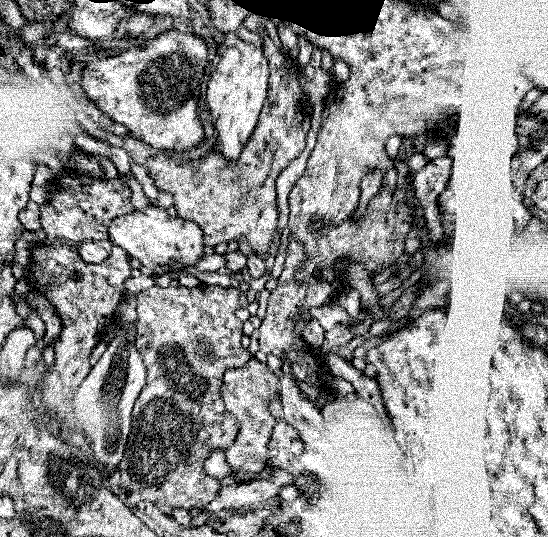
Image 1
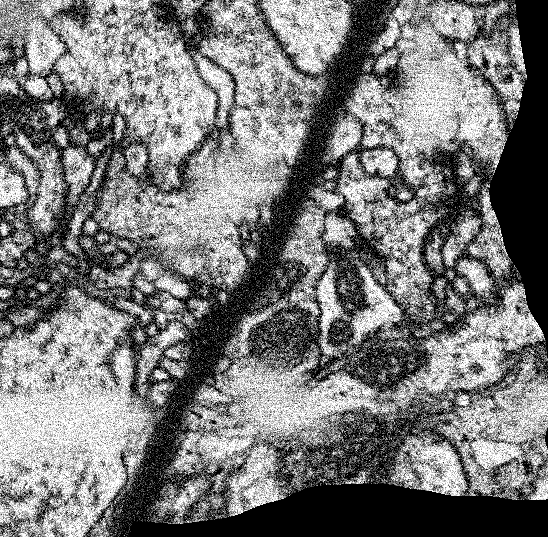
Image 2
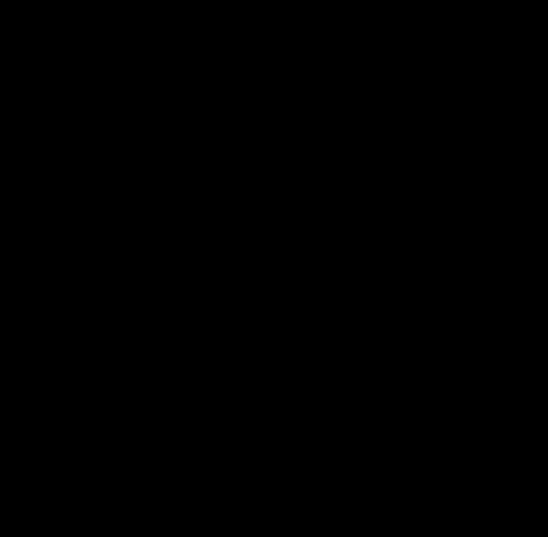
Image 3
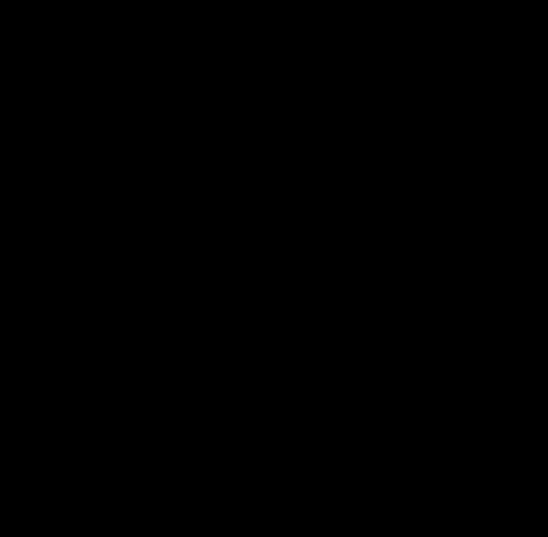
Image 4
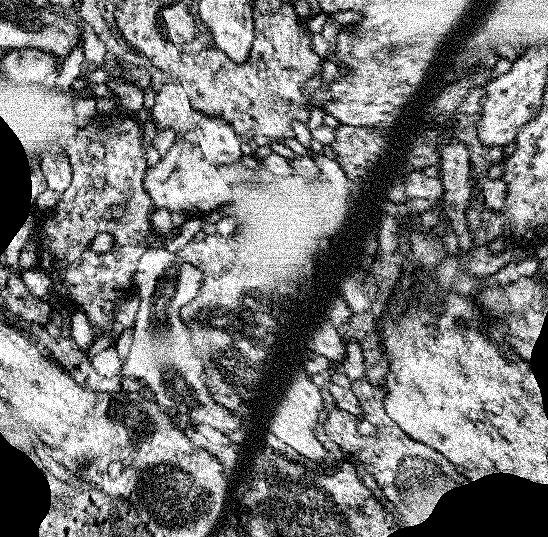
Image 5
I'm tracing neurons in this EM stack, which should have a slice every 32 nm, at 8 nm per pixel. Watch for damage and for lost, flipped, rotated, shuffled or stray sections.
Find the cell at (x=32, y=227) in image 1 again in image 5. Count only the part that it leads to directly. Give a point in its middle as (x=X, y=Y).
(x=55, y=165)

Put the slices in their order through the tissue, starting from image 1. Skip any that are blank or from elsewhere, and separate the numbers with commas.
1, 2, 5

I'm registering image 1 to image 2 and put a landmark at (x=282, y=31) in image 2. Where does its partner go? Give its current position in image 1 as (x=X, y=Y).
(x=251, y=114)

